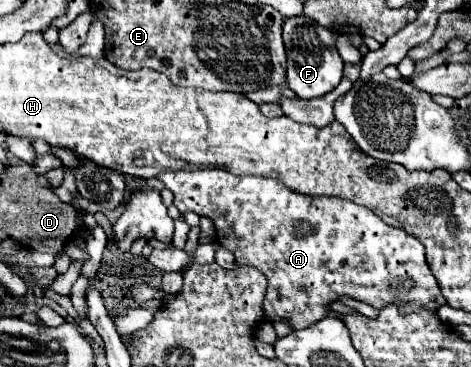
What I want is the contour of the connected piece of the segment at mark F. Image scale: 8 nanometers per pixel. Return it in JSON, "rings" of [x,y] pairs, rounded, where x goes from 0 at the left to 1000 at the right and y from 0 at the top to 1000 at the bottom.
{"rings":[[[628,44],[628,49],[607,49],[603,60],[603,120],[607,120],[607,158],[611,158],[611,185],[607,185],[607,234],[641,272],[662,272],[679,267],[696,251],[705,251],[722,218],[726,218],[726,185],[730,169],[709,131],[709,87],[671,71],[658,49]]]}

